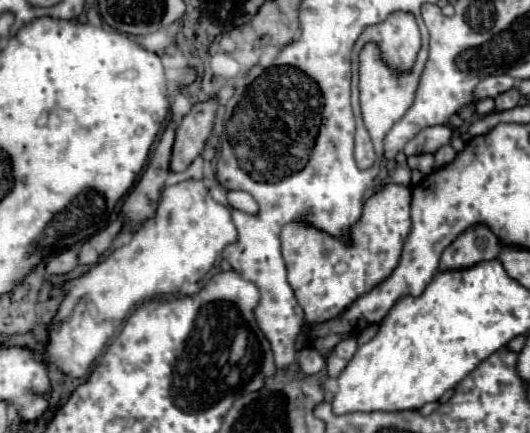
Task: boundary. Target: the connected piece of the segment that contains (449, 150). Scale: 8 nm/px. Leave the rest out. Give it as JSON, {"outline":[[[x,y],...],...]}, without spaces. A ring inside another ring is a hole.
{"outline":[[[441,147],[437,153],[435,153],[435,167],[433,169],[439,169],[439,167],[443,167],[443,165],[447,165],[447,163],[451,163],[453,159],[455,159],[455,151],[453,151],[453,147]]]}

